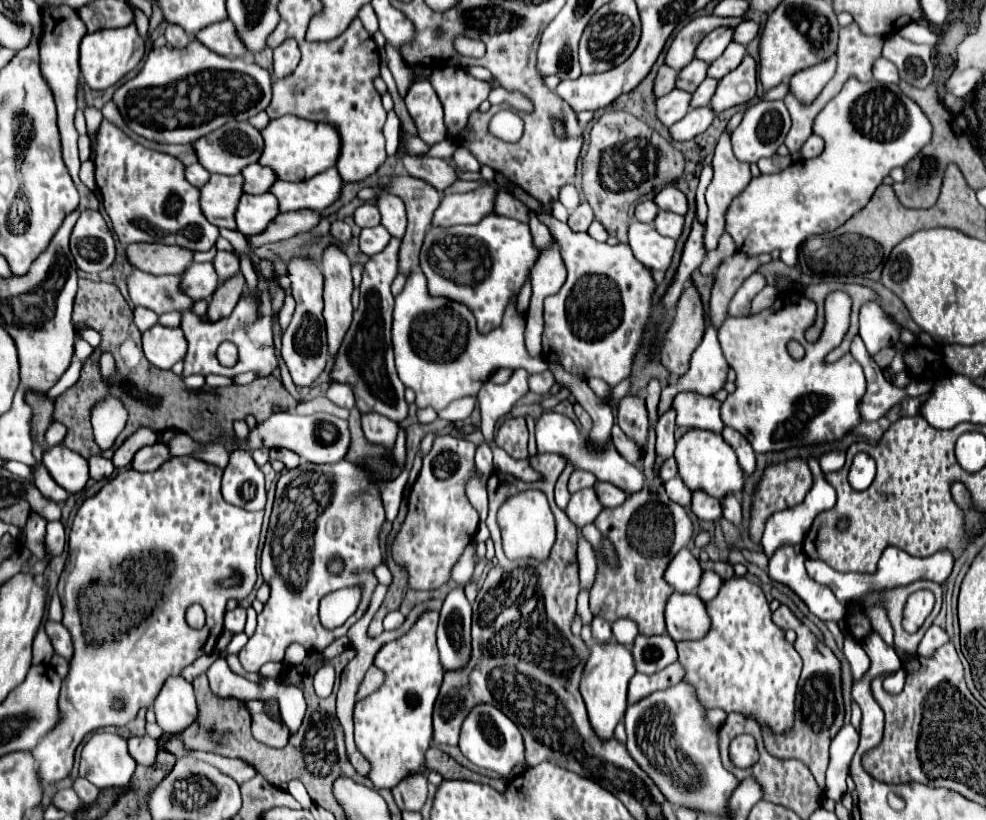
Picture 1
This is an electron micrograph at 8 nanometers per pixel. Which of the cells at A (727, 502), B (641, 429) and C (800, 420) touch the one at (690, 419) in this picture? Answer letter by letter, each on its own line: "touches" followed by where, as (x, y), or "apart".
A: apart
B: apart
C: touches (720, 417)

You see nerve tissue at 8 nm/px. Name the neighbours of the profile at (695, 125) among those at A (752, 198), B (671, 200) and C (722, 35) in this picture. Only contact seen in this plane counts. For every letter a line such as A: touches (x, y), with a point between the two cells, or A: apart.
A: apart
B: apart
C: apart

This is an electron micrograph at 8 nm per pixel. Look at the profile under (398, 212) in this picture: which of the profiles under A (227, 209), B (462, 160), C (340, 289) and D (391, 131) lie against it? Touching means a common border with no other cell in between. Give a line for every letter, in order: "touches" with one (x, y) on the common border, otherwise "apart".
A: apart
B: apart
C: apart
D: apart

